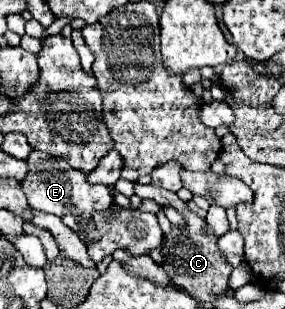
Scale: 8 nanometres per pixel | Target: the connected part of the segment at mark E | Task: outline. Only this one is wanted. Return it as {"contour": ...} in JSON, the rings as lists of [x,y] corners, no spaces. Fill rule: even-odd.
{"contour":[[[35,153],[31,159],[33,161],[29,165],[27,177],[21,181],[21,189],[27,195],[31,209],[61,217],[67,227],[77,231],[85,245],[89,245],[89,241],[93,239],[99,239],[99,233],[93,225],[93,211],[101,211],[111,205],[109,189],[105,185],[87,185],[85,175],[71,169],[63,159],[47,157],[43,153]]]}

